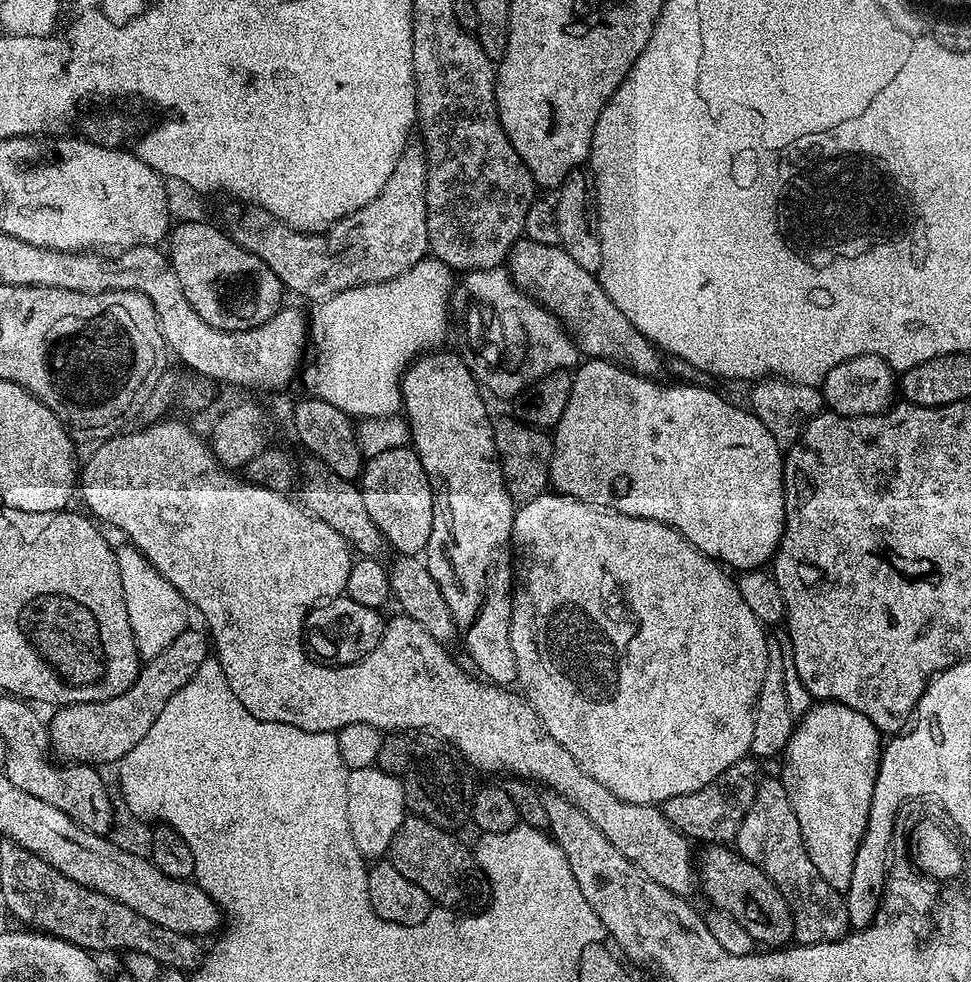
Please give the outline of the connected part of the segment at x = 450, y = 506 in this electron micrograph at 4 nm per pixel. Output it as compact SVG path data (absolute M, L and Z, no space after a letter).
M433 350L417 356L405 368L399 383L402 412L411 432L410 444L428 472L433 490L433 529L426 549L426 563L434 582L438 582L442 590L442 598L446 598L446 606L450 606L462 640L464 636L464 648L476 663L475 671L485 681L512 686L517 683L514 650L510 647L514 587L512 527L517 505L506 490L496 454L494 420L488 417L488 408L480 397L481 385L473 376L467 359L460 357L459 360L454 353L444 351Z

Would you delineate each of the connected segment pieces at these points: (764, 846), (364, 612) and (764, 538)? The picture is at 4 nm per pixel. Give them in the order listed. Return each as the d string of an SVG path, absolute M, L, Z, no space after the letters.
M761 779L756 788L754 802L750 806L746 818L742 818L742 826L736 835L734 848L740 855L746 857L751 864L761 868L786 898L786 902L792 911L792 931L796 944L830 942L840 939L849 931L850 910L848 914L848 908L844 905L845 897L836 892L834 886L830 886L830 882L826 882L826 878L822 878L822 874L818 874L818 866L814 866L814 862L810 862L810 854L802 842L802 830L798 830L798 818L794 818L794 806L790 806L790 798L784 789L783 779Z
M341 594L335 596L332 600L326 600L322 604L317 604L309 612L304 623L304 642L307 651L313 660L329 666L357 664L358 661L366 659L371 654L371 651L379 645L379 640L383 636L386 625L385 617L382 618L380 615L381 613L377 609L358 606L358 602L351 600L347 594Z
M585 359L575 369L572 376L570 402L556 423L552 441L552 474L550 484L562 496L572 496L575 500L586 500L589 504L607 506L613 512L627 516L637 516L647 520L657 520L680 532L702 554L710 559L735 570L760 570L775 557L776 548L784 533L784 458L779 440L762 426L762 422L747 407L739 408L731 404L724 396L719 396L712 388L703 388L700 384L659 384L659 379L640 376L628 368L612 364L609 360Z

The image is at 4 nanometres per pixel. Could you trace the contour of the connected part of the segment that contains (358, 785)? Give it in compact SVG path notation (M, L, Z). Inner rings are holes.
M354 768L348 773L348 817L354 846L366 858L380 858L392 845L398 826L406 815L404 786L401 777L386 774L381 768ZM376 856L376 857L372 857Z

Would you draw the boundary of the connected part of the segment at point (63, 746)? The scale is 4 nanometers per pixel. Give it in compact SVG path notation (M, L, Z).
M187 630L180 633L166 650L141 667L130 690L102 702L57 707L52 720L47 721L51 751L61 761L93 766L115 765L123 756L130 754L130 750L134 750L134 746L146 738L150 726L154 726L154 718L162 714L162 706L166 706L177 690L186 686L194 674L198 674L202 662L209 660L210 640L203 631L200 632Z

